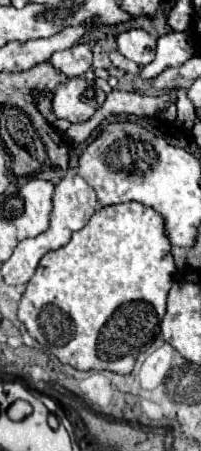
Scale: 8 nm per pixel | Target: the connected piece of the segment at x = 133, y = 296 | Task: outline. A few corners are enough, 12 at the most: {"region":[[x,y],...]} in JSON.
{"region":[[99,209],[43,255],[29,335],[127,375],[157,337],[175,261],[163,217]]}

